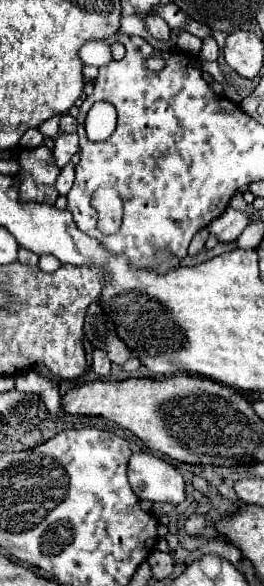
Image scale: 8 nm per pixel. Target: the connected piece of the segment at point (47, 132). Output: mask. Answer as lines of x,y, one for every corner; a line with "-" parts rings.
57,114
57,116
53,116
53,118
49,118
47,122
43,122
41,126
39,126
39,132
43,134
43,136
47,136
47,138
57,138
59,136
59,122
61,122
61,116

